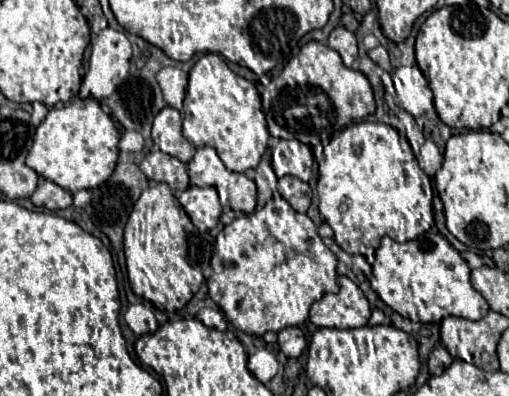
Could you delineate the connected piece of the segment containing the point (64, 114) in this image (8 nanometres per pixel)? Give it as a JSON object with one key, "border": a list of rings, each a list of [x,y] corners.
{"border":[[[74,96],[70,102],[52,108],[46,120],[36,128],[34,146],[26,164],[72,194],[78,190],[90,190],[106,182],[114,172],[118,140],[120,132],[114,120],[100,108],[100,102]]]}

